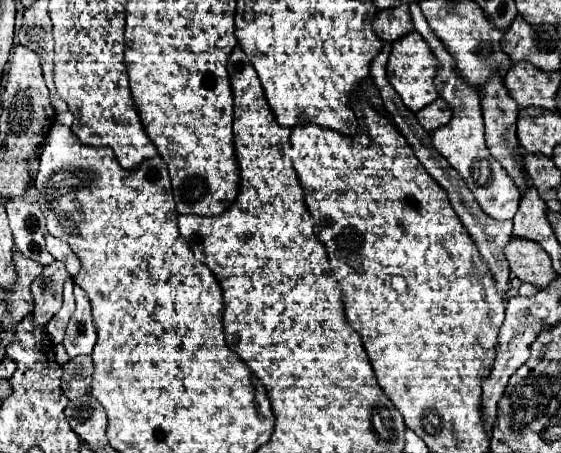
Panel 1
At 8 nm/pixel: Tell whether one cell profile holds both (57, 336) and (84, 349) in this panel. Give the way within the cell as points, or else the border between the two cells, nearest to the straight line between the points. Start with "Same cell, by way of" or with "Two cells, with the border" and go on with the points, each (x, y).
Two cells, with the border (62, 342), (65, 337), (66, 329), (68, 328), (69, 320), (72, 318), (73, 312), (75, 311), (75, 297), (73, 294), (74, 282)

